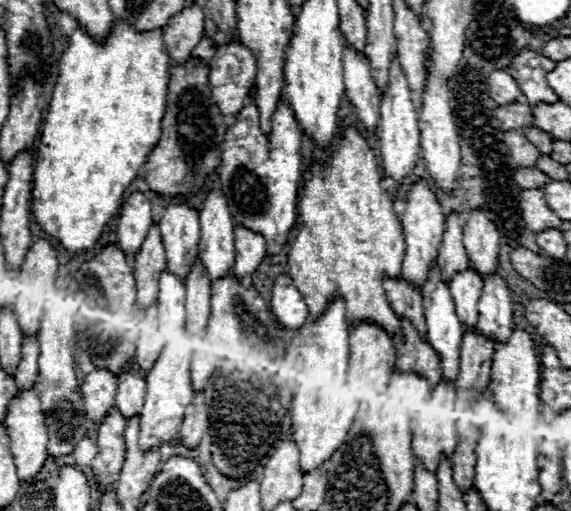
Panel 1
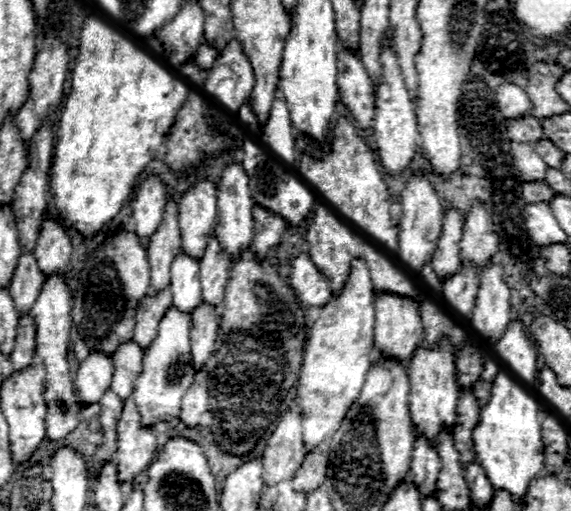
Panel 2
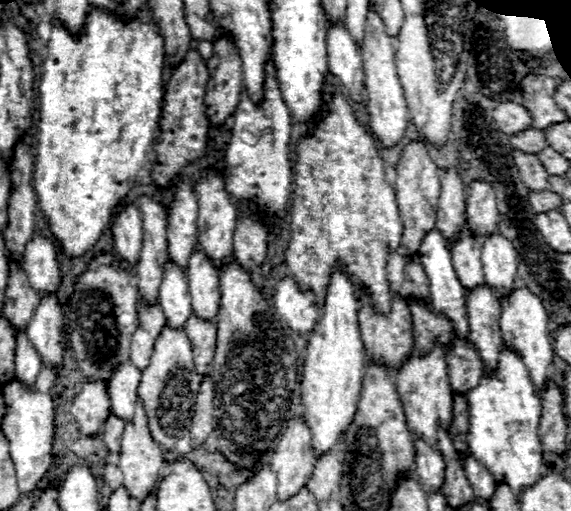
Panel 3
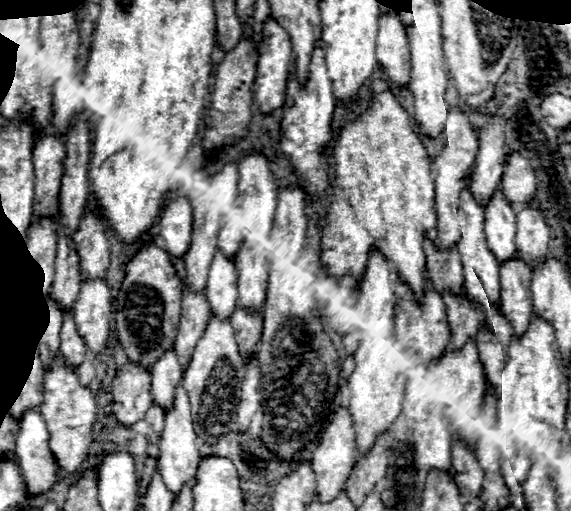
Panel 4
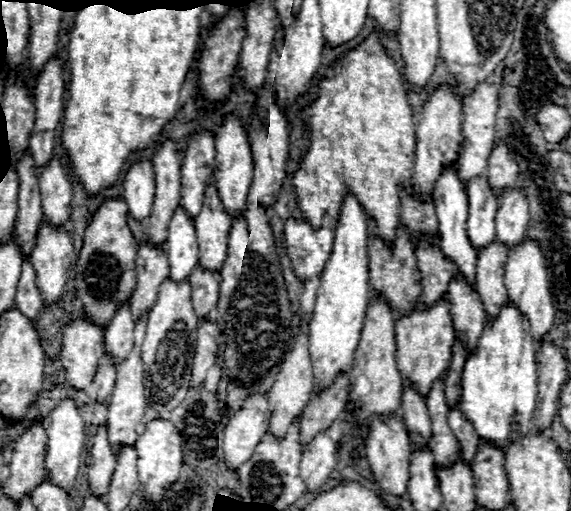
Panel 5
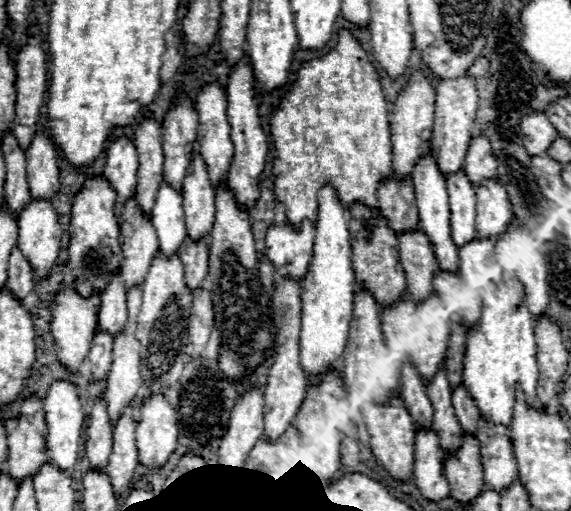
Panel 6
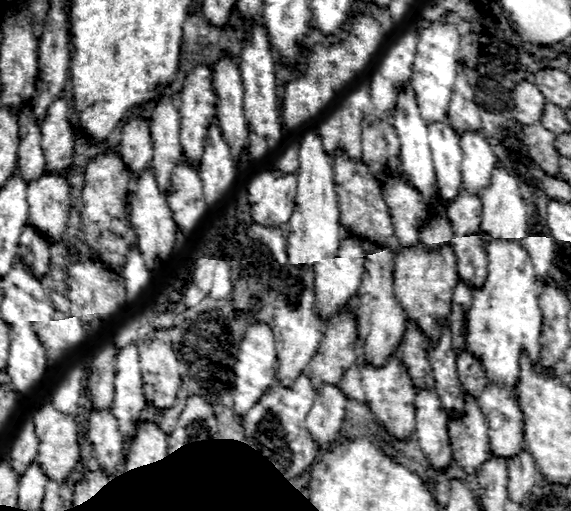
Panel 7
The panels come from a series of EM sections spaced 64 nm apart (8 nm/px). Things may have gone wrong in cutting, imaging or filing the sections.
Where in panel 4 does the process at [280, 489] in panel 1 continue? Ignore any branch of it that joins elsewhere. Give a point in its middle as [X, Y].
[336, 456]

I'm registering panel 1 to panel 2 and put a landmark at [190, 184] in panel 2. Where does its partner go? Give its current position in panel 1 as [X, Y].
[171, 193]

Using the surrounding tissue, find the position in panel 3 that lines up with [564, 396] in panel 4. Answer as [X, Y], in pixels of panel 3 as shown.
[536, 407]

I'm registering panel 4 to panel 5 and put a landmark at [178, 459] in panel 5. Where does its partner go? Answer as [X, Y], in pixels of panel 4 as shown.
[233, 482]

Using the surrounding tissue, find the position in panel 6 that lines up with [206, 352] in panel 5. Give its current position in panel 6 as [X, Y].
[199, 339]

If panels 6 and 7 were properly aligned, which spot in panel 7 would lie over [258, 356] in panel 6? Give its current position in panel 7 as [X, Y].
[266, 314]

